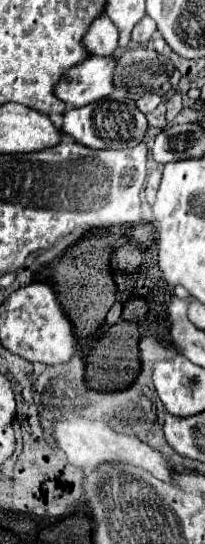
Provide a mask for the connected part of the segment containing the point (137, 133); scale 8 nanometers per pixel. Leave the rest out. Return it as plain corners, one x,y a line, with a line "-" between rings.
103,98
99,102
93,102
83,108
73,108
63,114
63,126
61,130
75,138
75,142
93,148
93,150
121,150
121,148
133,148
137,146
147,130
147,118
143,112
137,110
133,100
117,102

